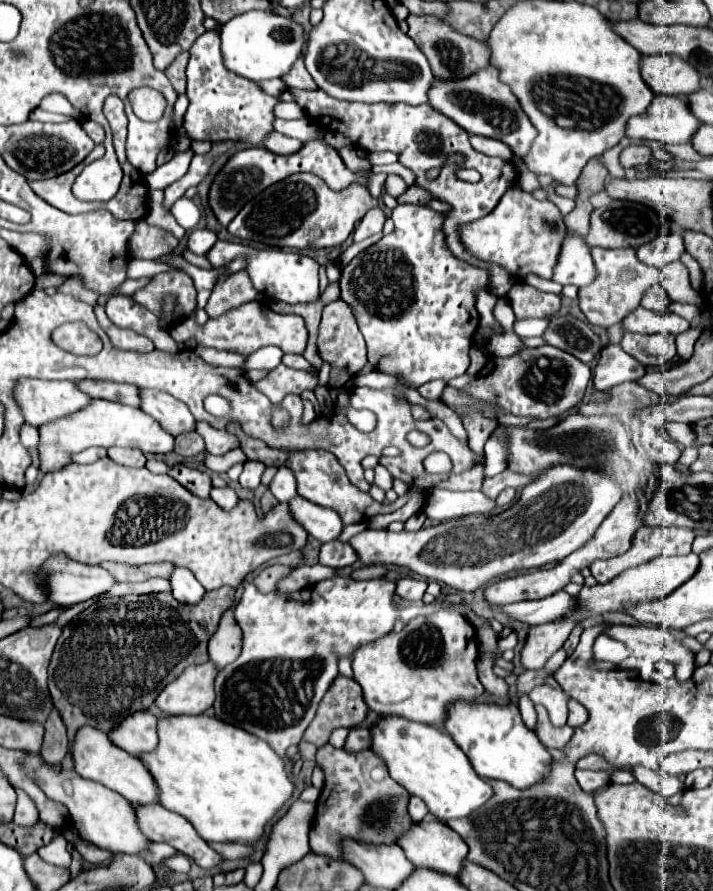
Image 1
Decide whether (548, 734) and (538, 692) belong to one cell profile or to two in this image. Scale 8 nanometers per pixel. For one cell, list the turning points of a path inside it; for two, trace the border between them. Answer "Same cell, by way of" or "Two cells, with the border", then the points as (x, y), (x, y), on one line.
Two cells, with the border (534, 704), (542, 704), (546, 708), (546, 711), (549, 713), (549, 718), (553, 723), (553, 726), (561, 727), (567, 724)

